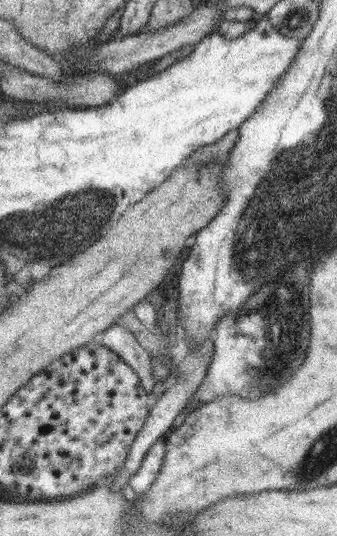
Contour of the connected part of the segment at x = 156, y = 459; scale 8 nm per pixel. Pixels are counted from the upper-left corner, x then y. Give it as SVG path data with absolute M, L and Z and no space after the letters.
M163 439L154 442L154 444L148 448L148 452L144 454L138 470L128 478L127 484L134 492L140 495L152 485L152 481L154 481L156 475L158 475L160 465L162 465L165 452L166 446Z

